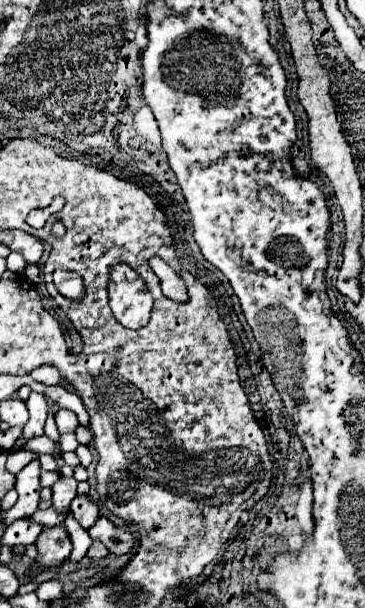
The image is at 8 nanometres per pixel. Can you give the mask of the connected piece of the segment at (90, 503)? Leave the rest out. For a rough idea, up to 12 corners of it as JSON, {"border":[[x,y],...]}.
{"border":[[76,496],[72,516],[90,528],[100,518],[100,508],[90,496]]}

